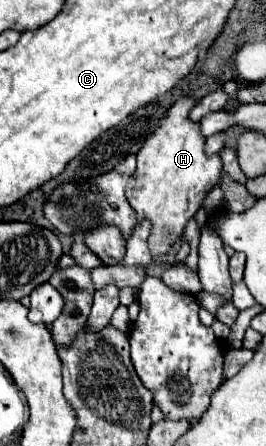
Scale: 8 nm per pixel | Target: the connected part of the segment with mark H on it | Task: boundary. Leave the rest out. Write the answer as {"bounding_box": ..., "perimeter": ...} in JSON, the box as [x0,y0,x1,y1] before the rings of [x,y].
{"bounding_box":[126,96,222,256],"perimeter":[[[182,96],[164,112],[164,116],[158,120],[158,128],[142,144],[136,174],[128,182],[126,196],[134,206],[138,220],[148,218],[152,222],[152,232],[148,238],[152,256],[166,254],[170,246],[180,240],[186,222],[198,212],[204,198],[218,184],[222,174],[220,154],[206,156],[206,138],[202,138],[198,122],[188,118],[194,104],[196,100],[192,96]]]}

